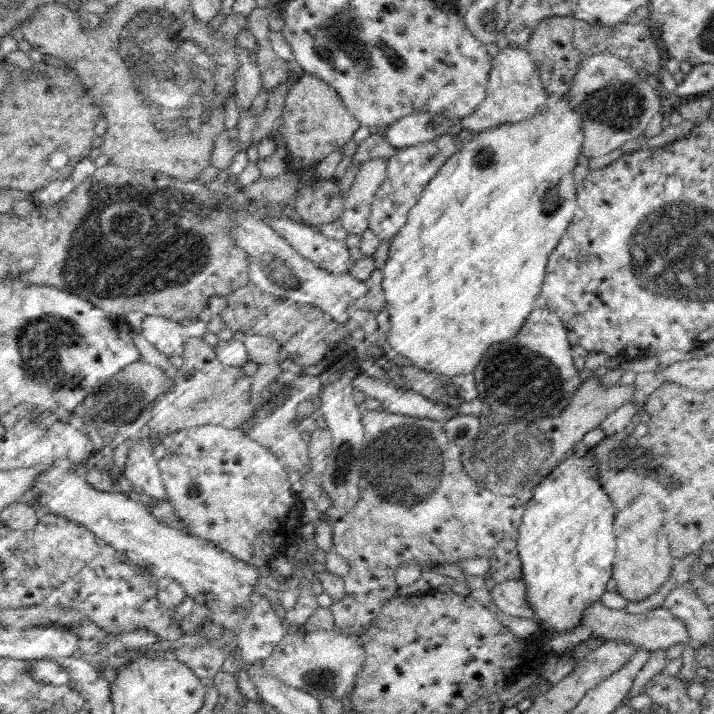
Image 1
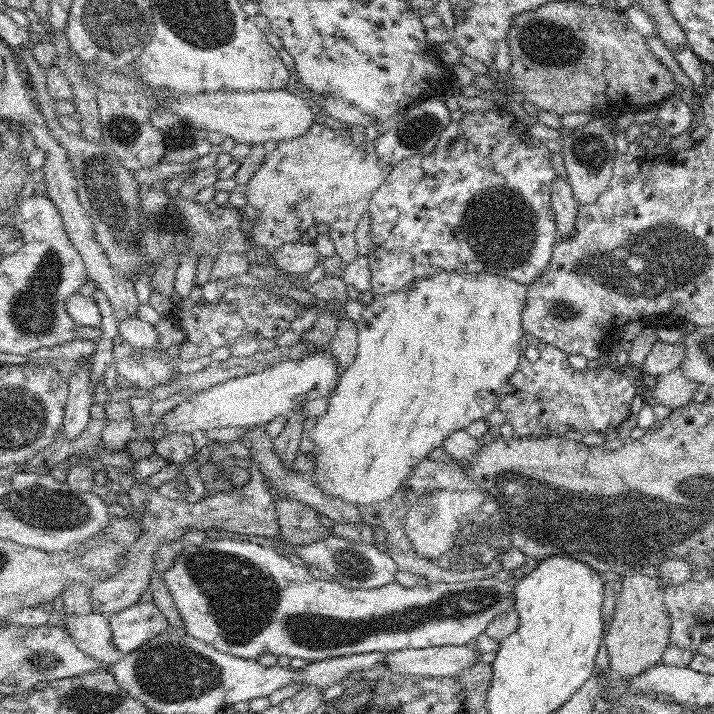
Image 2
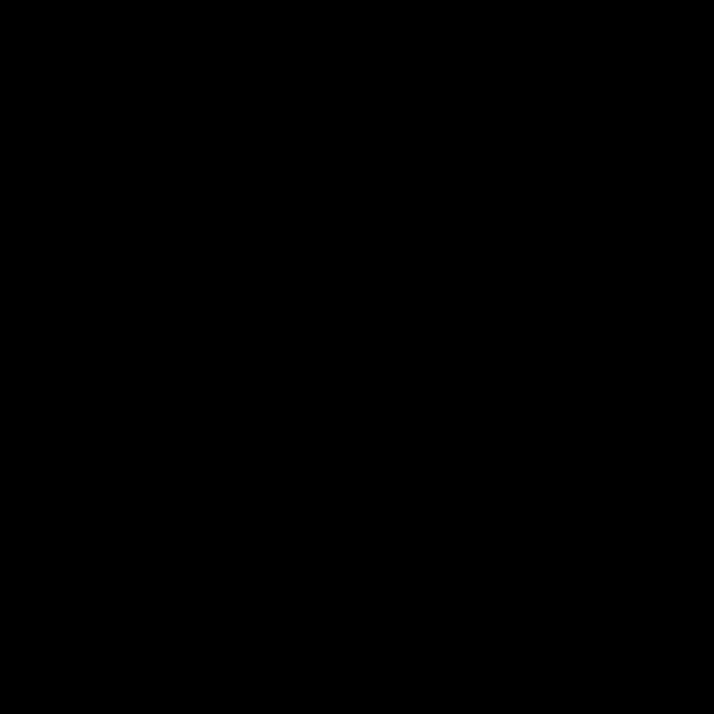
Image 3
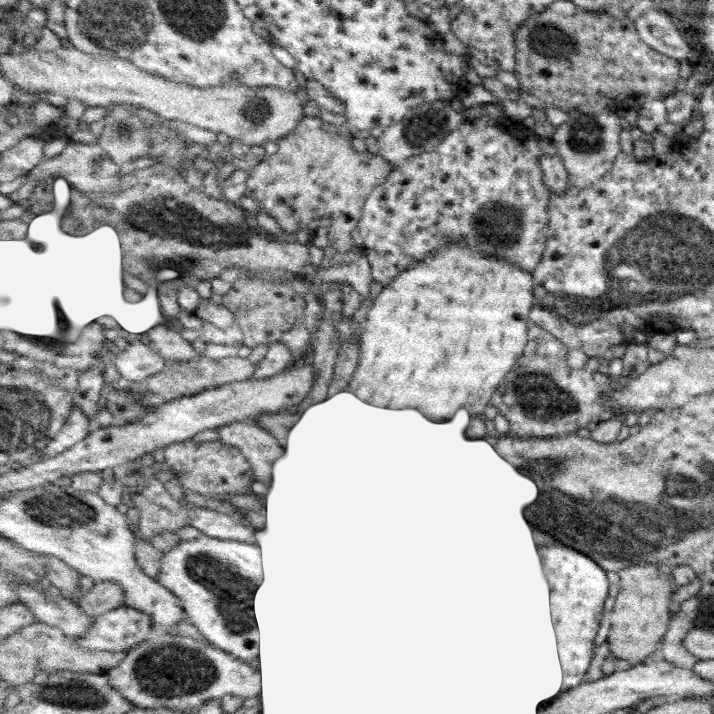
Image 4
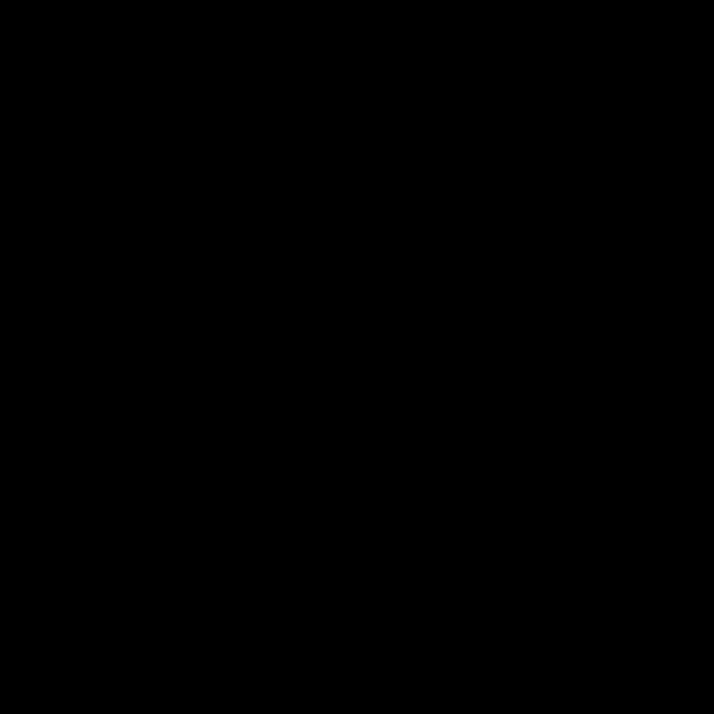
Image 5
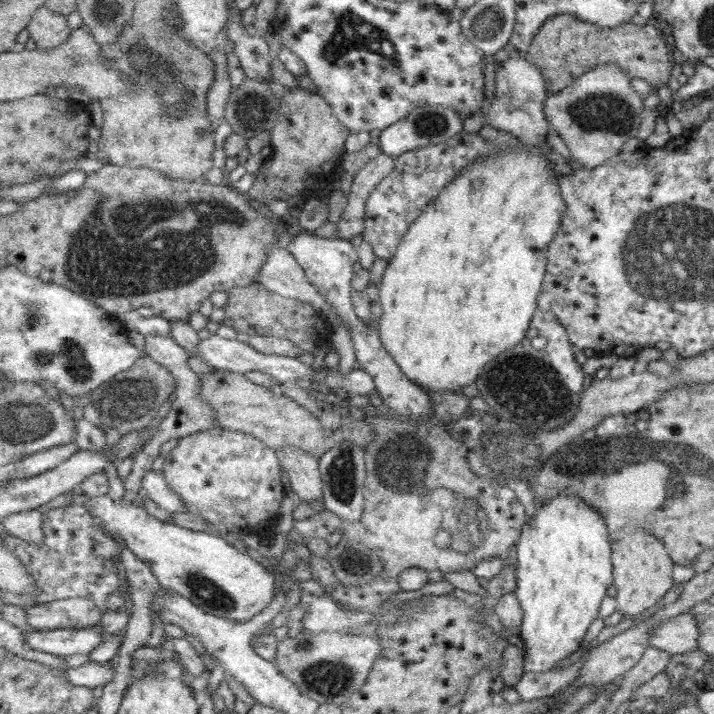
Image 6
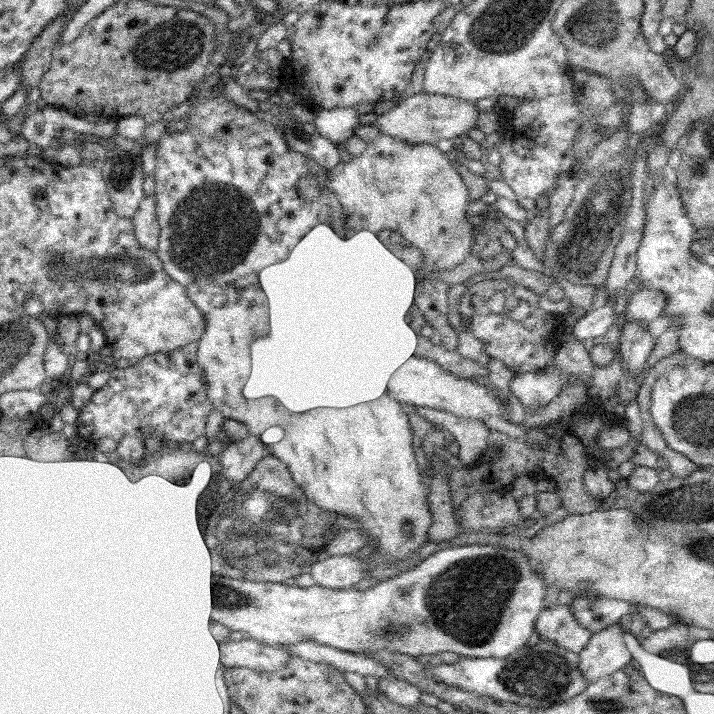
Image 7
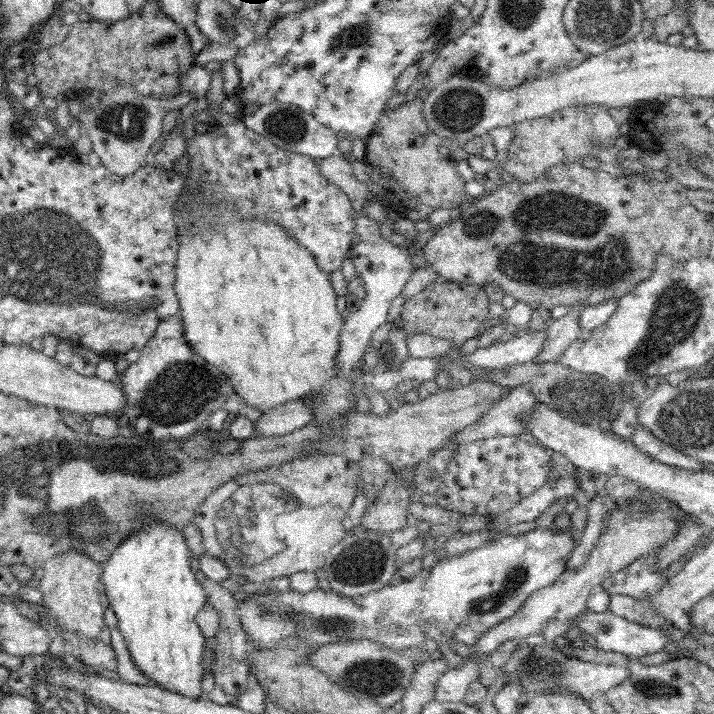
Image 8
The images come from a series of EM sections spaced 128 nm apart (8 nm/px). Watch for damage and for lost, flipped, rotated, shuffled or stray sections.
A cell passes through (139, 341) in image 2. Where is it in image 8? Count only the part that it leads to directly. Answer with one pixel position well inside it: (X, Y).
(519, 351)

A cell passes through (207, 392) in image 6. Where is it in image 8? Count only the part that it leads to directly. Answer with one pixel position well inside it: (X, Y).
(27, 487)

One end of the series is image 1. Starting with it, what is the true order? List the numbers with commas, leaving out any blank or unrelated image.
1, 6, 8, 4, 2, 7

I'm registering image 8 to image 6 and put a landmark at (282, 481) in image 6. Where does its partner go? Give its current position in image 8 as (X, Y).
(431, 481)

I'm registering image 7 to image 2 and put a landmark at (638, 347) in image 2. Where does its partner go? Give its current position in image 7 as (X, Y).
(75, 347)

